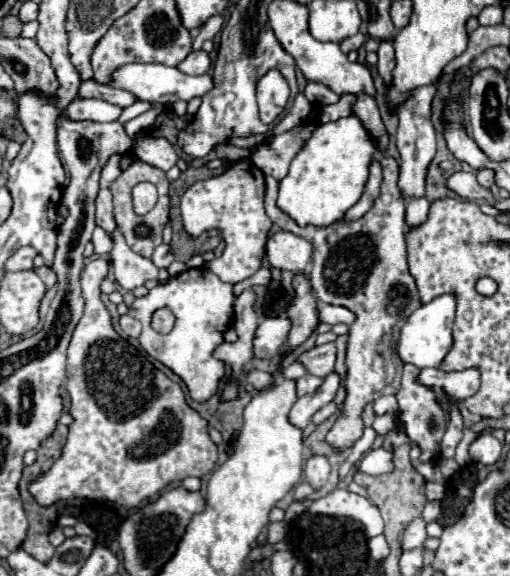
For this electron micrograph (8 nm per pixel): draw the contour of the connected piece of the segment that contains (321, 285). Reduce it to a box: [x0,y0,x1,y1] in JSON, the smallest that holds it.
[266,157,422,453]

